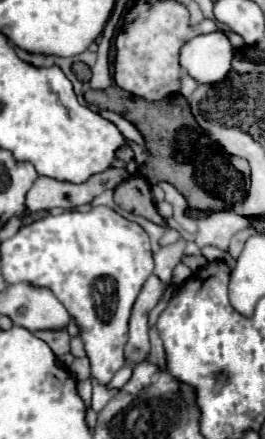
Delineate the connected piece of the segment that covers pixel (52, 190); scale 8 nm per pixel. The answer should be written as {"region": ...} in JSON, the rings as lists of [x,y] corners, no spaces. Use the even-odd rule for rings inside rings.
{"region":[[[107,169],[97,175],[91,175],[85,183],[67,183],[51,177],[39,177],[27,193],[27,209],[29,213],[45,211],[53,207],[73,209],[85,203],[91,203],[105,189],[115,189],[129,173],[125,169]]]}

